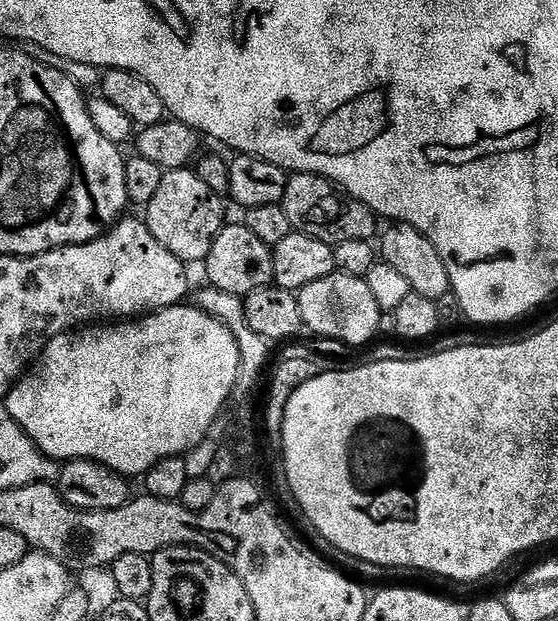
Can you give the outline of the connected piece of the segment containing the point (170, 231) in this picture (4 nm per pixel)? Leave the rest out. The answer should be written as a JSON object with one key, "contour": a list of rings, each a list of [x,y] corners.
{"contour":[[[175,168],[166,171],[162,184],[155,198],[144,209],[143,223],[155,234],[159,246],[167,246],[175,258],[184,260],[186,265],[200,265],[209,256],[211,246],[217,235],[227,223],[222,197],[217,196],[197,176],[196,171],[189,168]]]}

